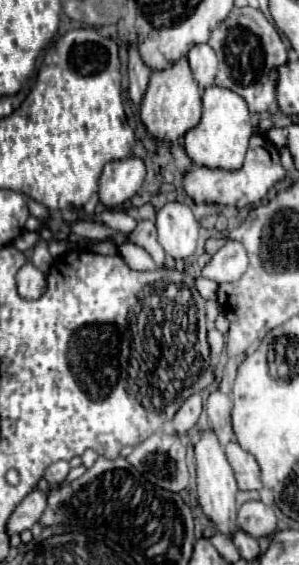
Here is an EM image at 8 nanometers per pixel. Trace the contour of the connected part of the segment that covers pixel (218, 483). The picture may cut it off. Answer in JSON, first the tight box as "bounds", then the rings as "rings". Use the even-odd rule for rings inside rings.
{"bounds":[194,430,238,536],"rings":[[[204,430],[200,440],[194,444],[194,454],[196,454],[196,482],[198,482],[198,502],[204,510],[204,514],[216,524],[218,532],[222,532],[224,536],[230,536],[232,532],[236,532],[238,524],[236,524],[236,478],[234,472],[224,456],[224,446],[218,442],[216,434],[212,430]]]}

